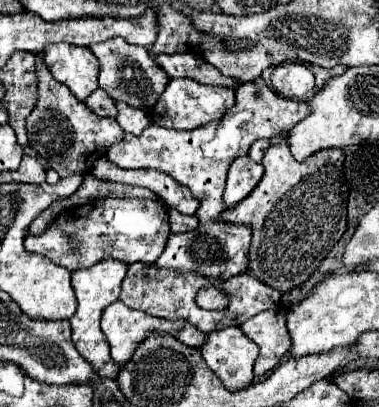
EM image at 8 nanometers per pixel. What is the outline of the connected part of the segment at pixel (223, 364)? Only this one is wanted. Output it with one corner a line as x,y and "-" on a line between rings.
239,326
211,332
207,344
201,346
207,366
229,390
239,390
253,382
257,352
257,344
253,344

